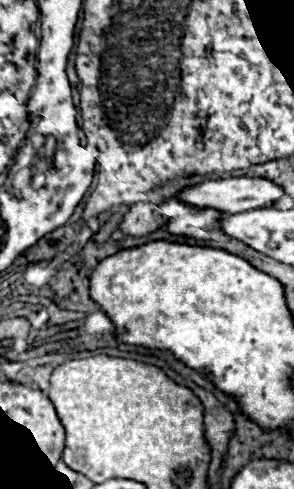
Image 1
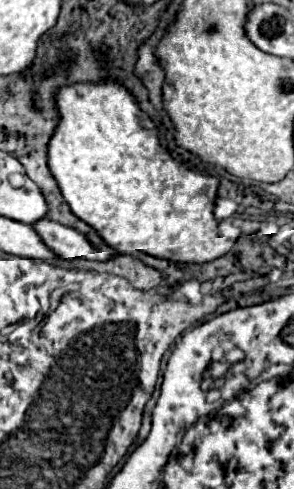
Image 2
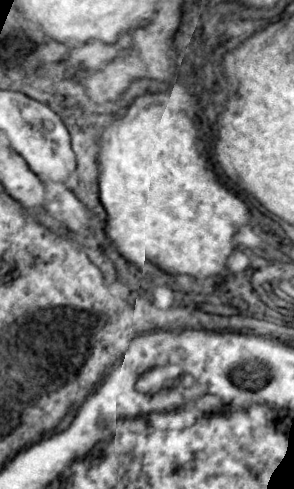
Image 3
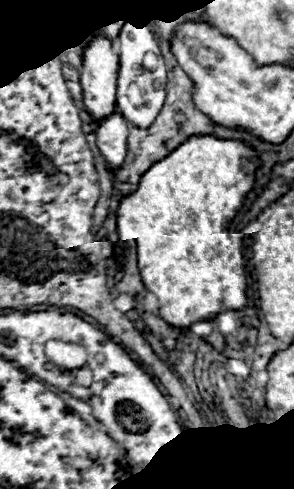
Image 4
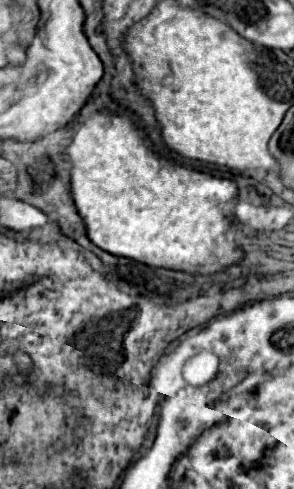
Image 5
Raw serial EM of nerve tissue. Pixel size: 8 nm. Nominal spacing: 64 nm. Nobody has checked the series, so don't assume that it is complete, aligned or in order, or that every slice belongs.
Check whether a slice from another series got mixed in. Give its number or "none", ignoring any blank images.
none

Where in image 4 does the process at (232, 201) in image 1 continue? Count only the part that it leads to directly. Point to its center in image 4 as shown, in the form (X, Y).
(99, 68)

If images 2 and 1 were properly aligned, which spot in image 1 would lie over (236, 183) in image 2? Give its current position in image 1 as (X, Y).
(94, 348)

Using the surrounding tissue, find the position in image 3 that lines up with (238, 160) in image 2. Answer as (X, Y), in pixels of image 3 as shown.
(274, 196)

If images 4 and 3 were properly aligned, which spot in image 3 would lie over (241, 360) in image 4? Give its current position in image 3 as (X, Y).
(290, 262)

